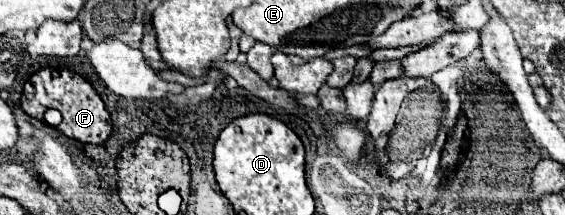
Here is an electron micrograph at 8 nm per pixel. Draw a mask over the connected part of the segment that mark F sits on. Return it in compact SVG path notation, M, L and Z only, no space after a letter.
M41 69L29 77L25 83L23 95L21 95L21 107L27 115L43 121L43 113L47 109L57 109L63 115L63 121L59 123L59 131L65 133L71 139L77 139L81 143L93 143L93 145L103 145L111 131L111 115L105 109L105 103L97 95L97 91L77 73L69 69Z

